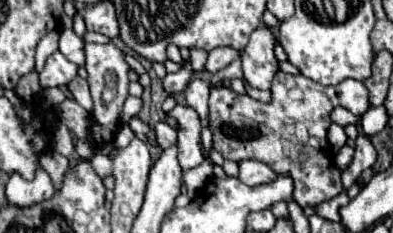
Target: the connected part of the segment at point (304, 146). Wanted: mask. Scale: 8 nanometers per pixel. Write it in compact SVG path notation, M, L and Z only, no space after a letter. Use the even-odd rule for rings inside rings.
M278 71L272 79L272 99L268 103L260 103L256 99L248 95L238 95L234 91L230 91L230 87L214 87L210 91L209 97L209 127L212 131L212 141L214 141L214 149L220 151L224 155L224 159L232 159L236 163L244 161L244 159L256 159L266 163L268 167L272 167L272 171L276 171L278 175L288 175L294 181L294 195L292 199L302 207L314 207L322 201L330 201L336 195L340 195L344 191L342 187L342 179L340 179L340 169L334 165L332 159L332 145L328 143L328 127L330 127L330 113L334 107L342 105L348 111L362 115L370 103L368 103L368 89L364 87L362 81L356 79L346 79L342 83L338 83L336 87L324 87L316 81L310 81L302 75L288 75Z

